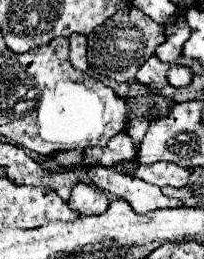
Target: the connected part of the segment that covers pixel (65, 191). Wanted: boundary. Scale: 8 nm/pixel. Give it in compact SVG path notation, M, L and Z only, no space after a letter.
M68 170L64 174L52 174L50 172L48 178L44 178L44 186L52 188L65 202L70 198L70 192L78 182L88 184L88 176L84 170Z

